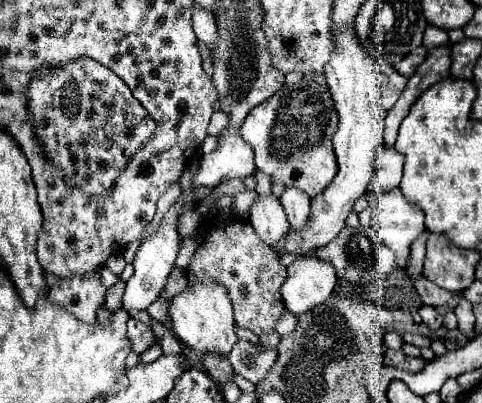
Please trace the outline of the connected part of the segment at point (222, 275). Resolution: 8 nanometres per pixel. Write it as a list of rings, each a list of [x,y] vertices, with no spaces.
[[[212,213],[206,221],[204,221],[204,239],[198,245],[188,269],[186,269],[186,277],[190,283],[196,281],[216,281],[218,285],[222,285],[228,291],[228,297],[232,301],[234,307],[234,319],[238,327],[250,329],[252,333],[260,335],[264,331],[272,331],[284,311],[284,303],[282,303],[282,295],[280,295],[280,287],[286,279],[286,267],[280,263],[278,255],[264,243],[260,243],[260,239],[256,237],[252,225],[248,219],[244,217],[226,217],[220,213]]]

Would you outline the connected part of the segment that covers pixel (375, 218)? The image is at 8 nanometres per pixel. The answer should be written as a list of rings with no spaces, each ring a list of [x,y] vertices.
[[[398,187],[379,197],[368,228],[374,245],[384,244],[396,253],[400,269],[406,269],[410,247],[424,233],[424,213],[404,199]]]

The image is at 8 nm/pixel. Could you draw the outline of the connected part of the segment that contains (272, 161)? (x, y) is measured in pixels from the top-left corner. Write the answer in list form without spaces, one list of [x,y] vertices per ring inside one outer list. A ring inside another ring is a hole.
[[[300,83],[300,87],[294,89],[280,89],[280,93],[274,93],[268,101],[252,109],[240,127],[240,137],[254,149],[256,171],[266,173],[272,181],[280,181],[284,187],[296,187],[314,197],[330,185],[338,171],[332,149],[332,133],[336,131],[336,127],[338,117],[328,87],[322,87],[318,83]]]

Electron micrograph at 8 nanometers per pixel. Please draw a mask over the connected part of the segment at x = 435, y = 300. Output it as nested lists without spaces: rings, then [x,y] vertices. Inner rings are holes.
[[[422,275],[418,277],[418,281],[414,283],[414,287],[416,287],[416,291],[418,291],[420,299],[422,299],[422,305],[428,305],[428,307],[436,307],[440,301],[450,299],[450,297],[456,295],[456,293],[448,293],[446,289],[440,289],[440,287],[434,285],[432,281],[424,279]],[[440,295],[442,295],[442,297],[440,297]]]

